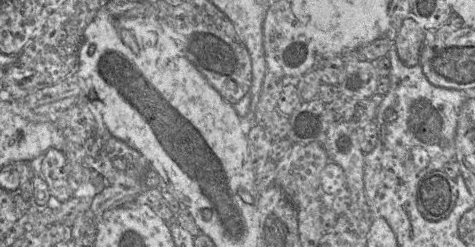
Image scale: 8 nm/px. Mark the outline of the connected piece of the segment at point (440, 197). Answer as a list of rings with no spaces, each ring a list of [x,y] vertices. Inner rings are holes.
[[[443,170],[425,175],[417,186],[416,203],[421,215],[428,221],[446,218],[458,197],[457,183]]]

